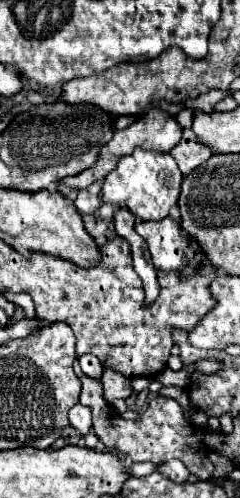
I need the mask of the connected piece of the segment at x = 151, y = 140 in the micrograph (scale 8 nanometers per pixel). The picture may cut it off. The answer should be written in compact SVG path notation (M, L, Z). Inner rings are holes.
M150 109L150 111L144 113L136 123L128 125L128 127L122 129L122 131L116 131L114 137L110 139L110 143L106 143L106 147L100 149L100 155L98 155L98 159L96 159L96 163L94 163L92 167L88 167L86 171L82 171L82 173L78 173L78 175L64 177L64 179L60 181L60 185L84 189L84 187L88 187L90 183L94 183L94 181L98 181L98 179L104 179L104 177L116 167L118 159L120 159L122 155L132 153L134 147L142 147L142 149L146 149L146 151L170 151L170 149L180 141L180 137L182 137L182 129L180 129L180 125L174 121L172 115L168 115L168 113L160 111L160 109Z

